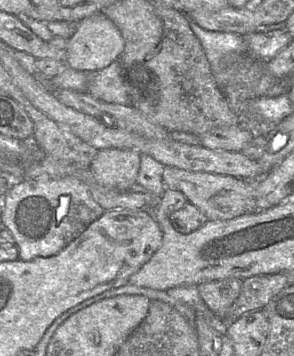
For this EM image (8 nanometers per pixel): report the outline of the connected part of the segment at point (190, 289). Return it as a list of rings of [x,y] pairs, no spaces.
[[[181,285],[169,289],[169,296],[179,302],[191,306],[198,319],[203,319],[210,327],[218,332],[226,333],[228,323],[216,316],[200,297],[198,286]]]

